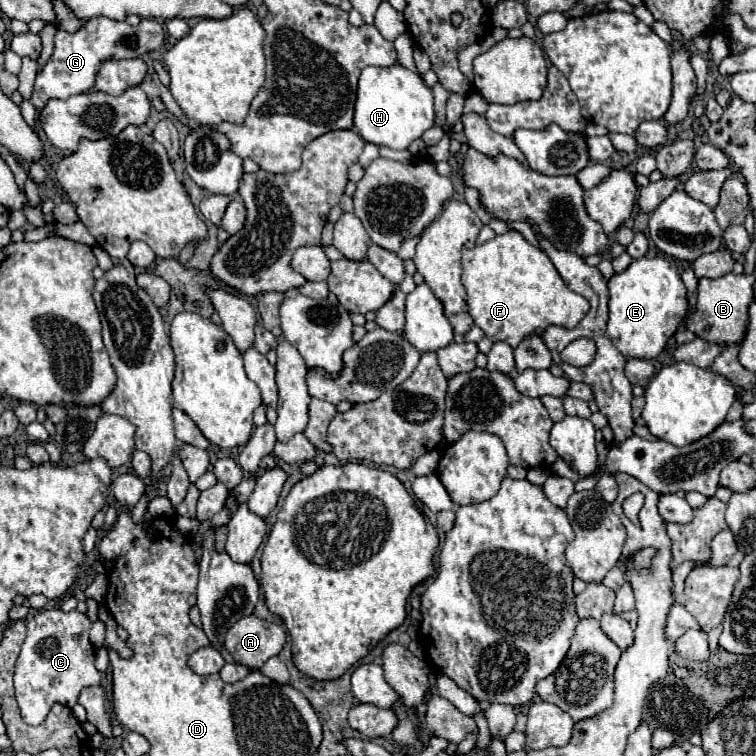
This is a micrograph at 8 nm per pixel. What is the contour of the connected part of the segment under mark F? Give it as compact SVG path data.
M508 230L472 250L464 250L462 268L470 316L492 342L506 342L516 348L524 338L542 334L548 326L574 328L590 308L586 298L562 282L550 258L526 242L516 230Z

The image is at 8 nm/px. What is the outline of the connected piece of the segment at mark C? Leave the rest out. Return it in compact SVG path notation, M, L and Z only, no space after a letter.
M60 608L42 610L28 620L26 640L16 660L14 688L22 720L38 726L54 704L74 706L80 690L100 684L100 672L94 668L94 646L88 640L90 620L78 610L62 612Z

